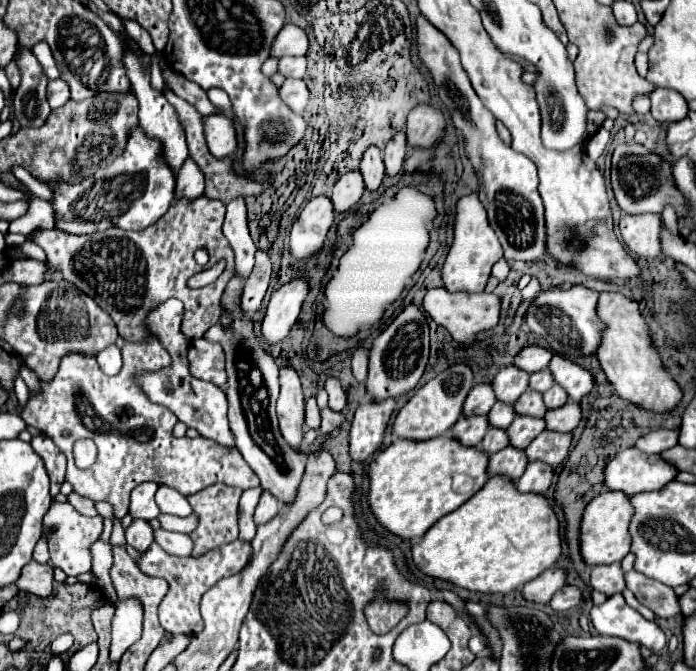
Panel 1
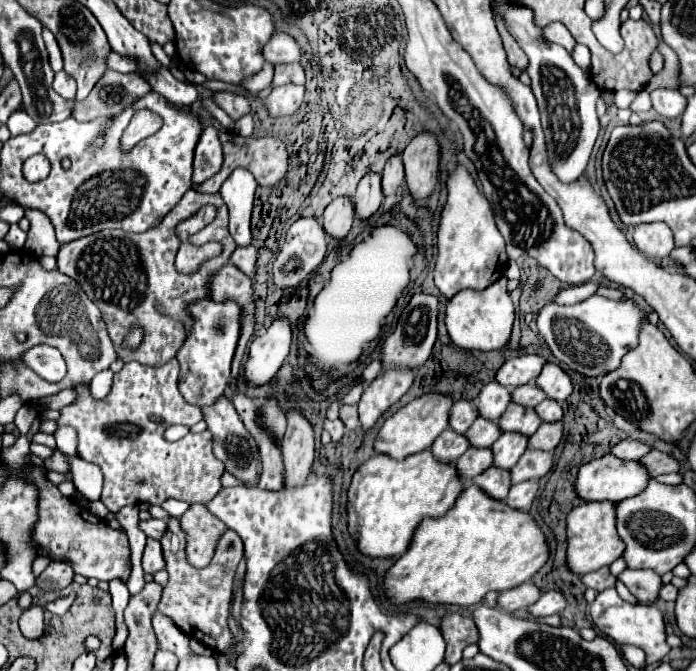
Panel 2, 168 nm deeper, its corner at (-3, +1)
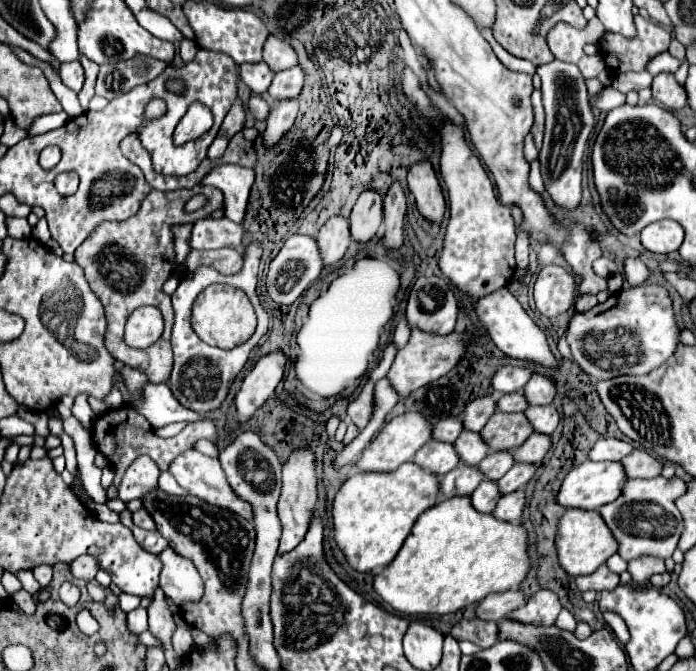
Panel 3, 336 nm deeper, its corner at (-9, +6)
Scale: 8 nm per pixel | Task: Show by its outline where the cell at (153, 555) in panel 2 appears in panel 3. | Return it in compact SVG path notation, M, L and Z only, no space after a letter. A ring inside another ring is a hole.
M167 547L159 555L163 563L161 571L161 589L163 593L181 609L185 603L197 603L203 597L203 581L195 569L195 565L177 555L171 547Z

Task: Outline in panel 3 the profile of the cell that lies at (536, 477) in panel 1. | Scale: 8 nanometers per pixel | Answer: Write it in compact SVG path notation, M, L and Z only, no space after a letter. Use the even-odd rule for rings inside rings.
M523 489L513 491L499 499L497 507L493 509L493 517L499 521L507 521L507 523L519 523L523 505L525 505L525 491Z

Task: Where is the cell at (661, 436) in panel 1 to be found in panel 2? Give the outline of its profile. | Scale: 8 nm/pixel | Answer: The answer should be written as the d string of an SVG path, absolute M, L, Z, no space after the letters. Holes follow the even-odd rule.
M623 440L617 446L613 446L611 454L615 454L617 458L623 458L623 460L641 460L649 450L651 450L651 446L643 444L639 440Z

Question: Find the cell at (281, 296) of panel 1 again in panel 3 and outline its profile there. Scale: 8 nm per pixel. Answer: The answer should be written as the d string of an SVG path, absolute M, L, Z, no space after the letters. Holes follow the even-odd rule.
M281 351L269 353L253 365L235 397L237 425L247 423L253 417L253 413L273 395L275 387L283 379L283 373L285 373L285 355Z

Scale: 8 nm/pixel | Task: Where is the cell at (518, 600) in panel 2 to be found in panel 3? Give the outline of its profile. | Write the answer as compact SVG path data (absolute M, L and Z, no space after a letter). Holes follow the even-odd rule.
M509 589L505 593L493 593L475 607L475 615L483 621L499 623L505 615L509 615L511 611L521 607L521 603L525 603L525 599L527 599L525 593L519 589Z

